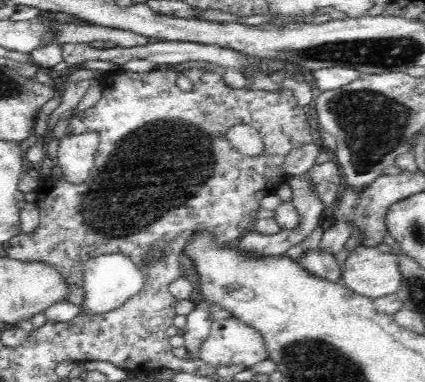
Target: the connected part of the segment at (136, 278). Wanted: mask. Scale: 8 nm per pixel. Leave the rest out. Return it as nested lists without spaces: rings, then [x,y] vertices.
[[[119,253],[94,256],[83,264],[85,275],[84,294],[77,304],[65,302],[64,299],[51,301],[42,308],[47,320],[66,321],[73,317],[101,316],[119,308],[130,296],[133,296],[144,285],[143,275],[132,260]]]

